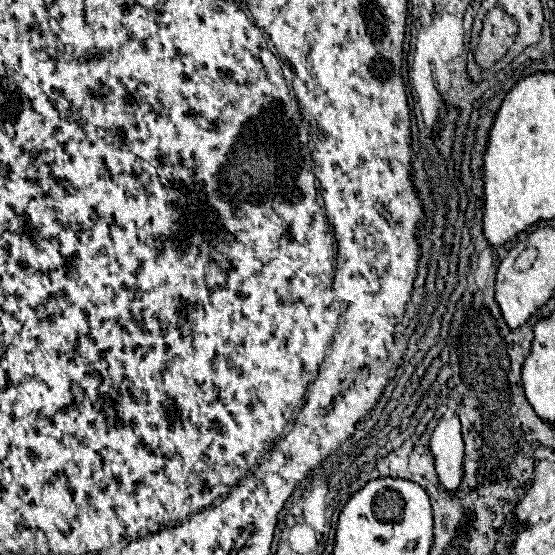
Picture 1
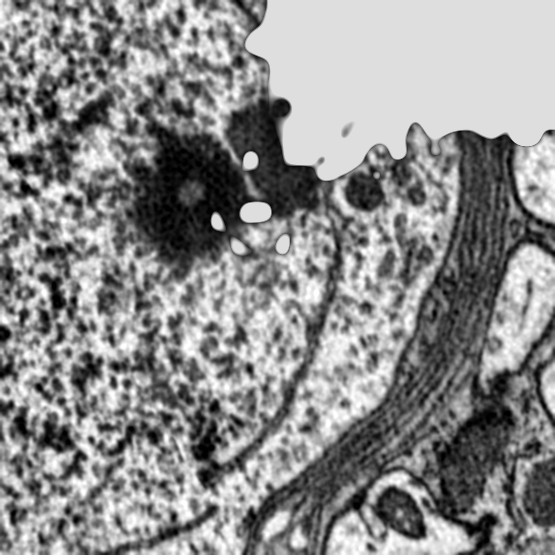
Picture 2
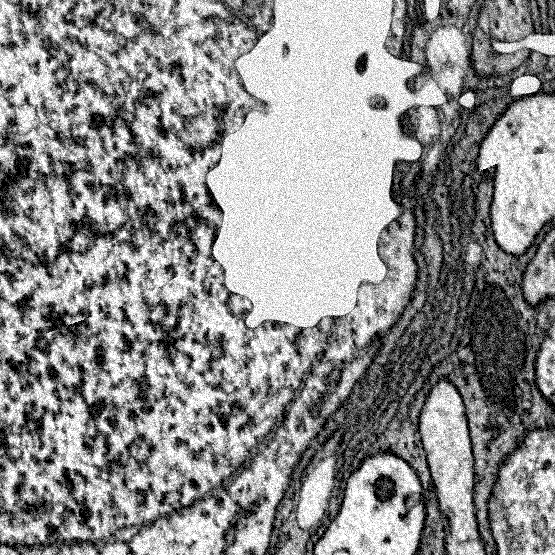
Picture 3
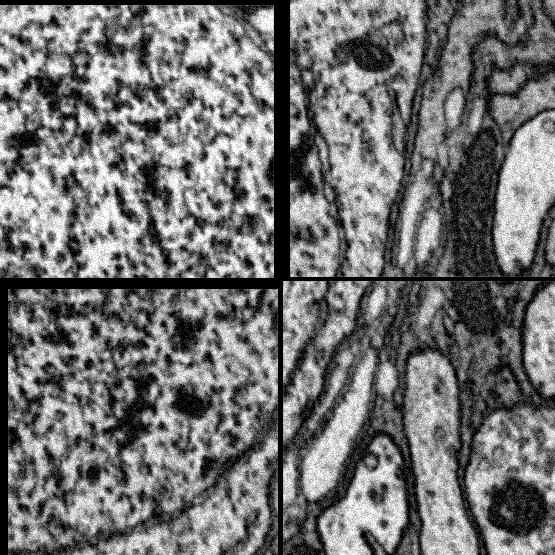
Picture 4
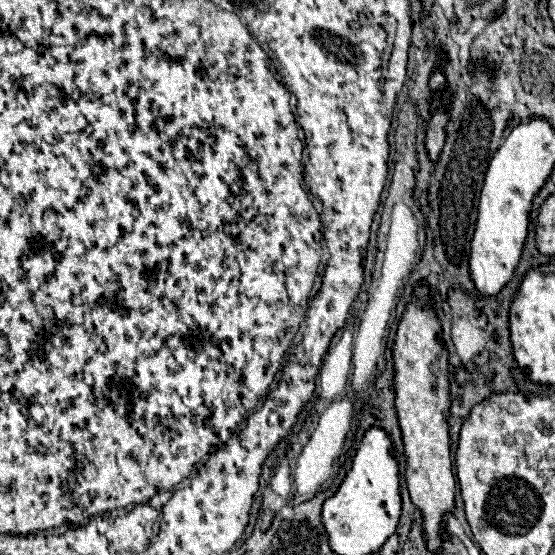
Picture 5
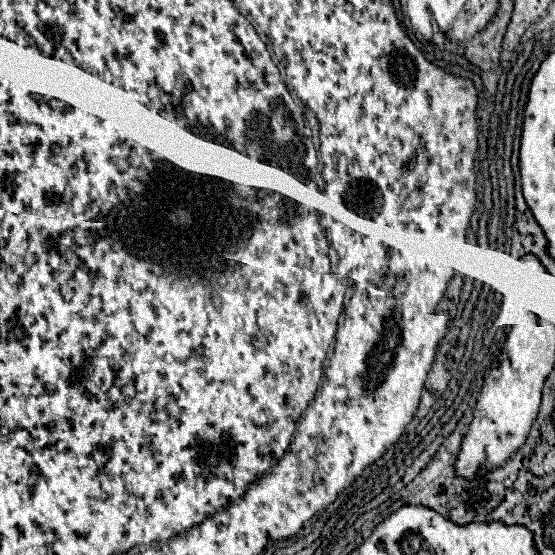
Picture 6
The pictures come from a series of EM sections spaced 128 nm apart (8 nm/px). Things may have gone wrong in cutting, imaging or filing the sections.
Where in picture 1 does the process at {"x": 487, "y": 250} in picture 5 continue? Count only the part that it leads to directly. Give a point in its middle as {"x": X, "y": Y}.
{"x": 544, "y": 150}

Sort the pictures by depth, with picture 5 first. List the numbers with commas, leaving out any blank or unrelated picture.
5, 4, 3, 1, 2, 6

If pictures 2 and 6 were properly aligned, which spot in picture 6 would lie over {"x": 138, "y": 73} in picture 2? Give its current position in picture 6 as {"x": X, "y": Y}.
{"x": 140, "y": 72}

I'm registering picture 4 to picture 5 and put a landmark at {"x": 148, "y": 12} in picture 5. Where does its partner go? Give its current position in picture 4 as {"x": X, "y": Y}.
{"x": 144, "y": 17}

